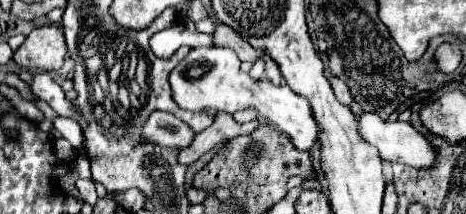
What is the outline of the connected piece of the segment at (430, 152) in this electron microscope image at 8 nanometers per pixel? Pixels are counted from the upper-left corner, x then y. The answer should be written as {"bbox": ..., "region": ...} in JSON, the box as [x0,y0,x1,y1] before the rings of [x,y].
{"bbox":[356,113,434,167],"region":[[[362,113],[356,121],[360,137],[378,147],[384,161],[410,167],[430,167],[434,163],[434,149],[410,123],[382,121],[376,113]]]}

